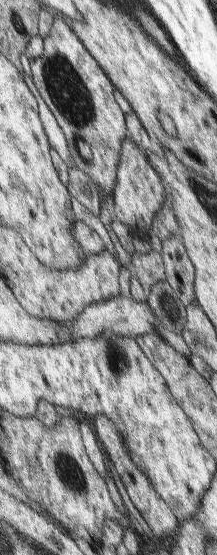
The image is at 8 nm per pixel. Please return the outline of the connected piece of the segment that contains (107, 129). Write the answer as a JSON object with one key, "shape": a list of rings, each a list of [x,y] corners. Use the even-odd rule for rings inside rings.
{"shape":[[[53,18],[51,31],[44,38],[44,54],[32,60],[31,82],[40,89],[44,102],[59,120],[68,143],[73,147],[76,165],[98,186],[104,196],[112,196],[123,156],[122,138],[126,136],[124,114],[114,98],[114,86],[84,48],[82,40],[70,30],[63,18]]]}

